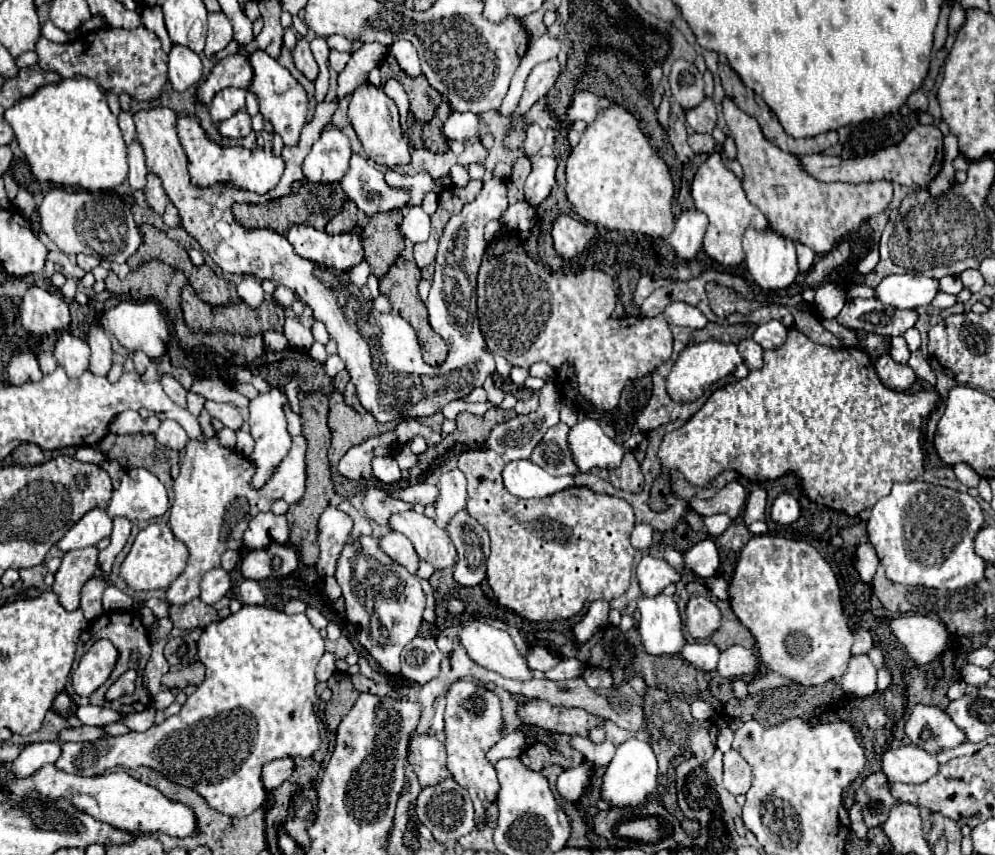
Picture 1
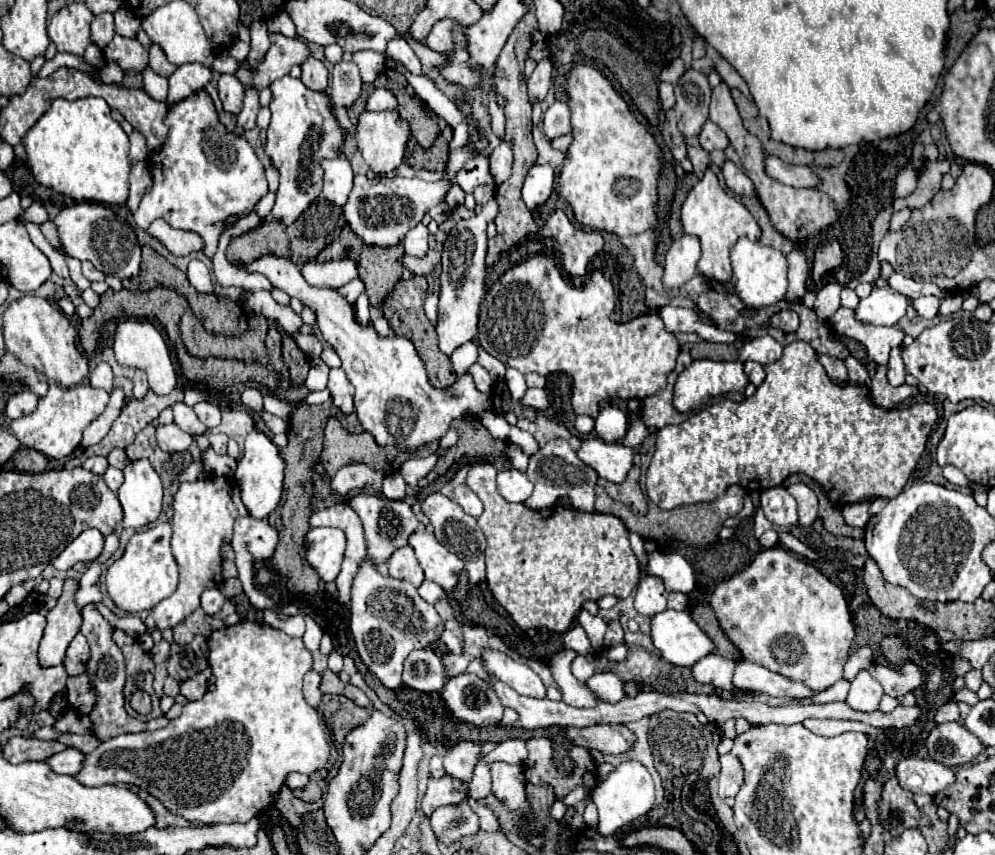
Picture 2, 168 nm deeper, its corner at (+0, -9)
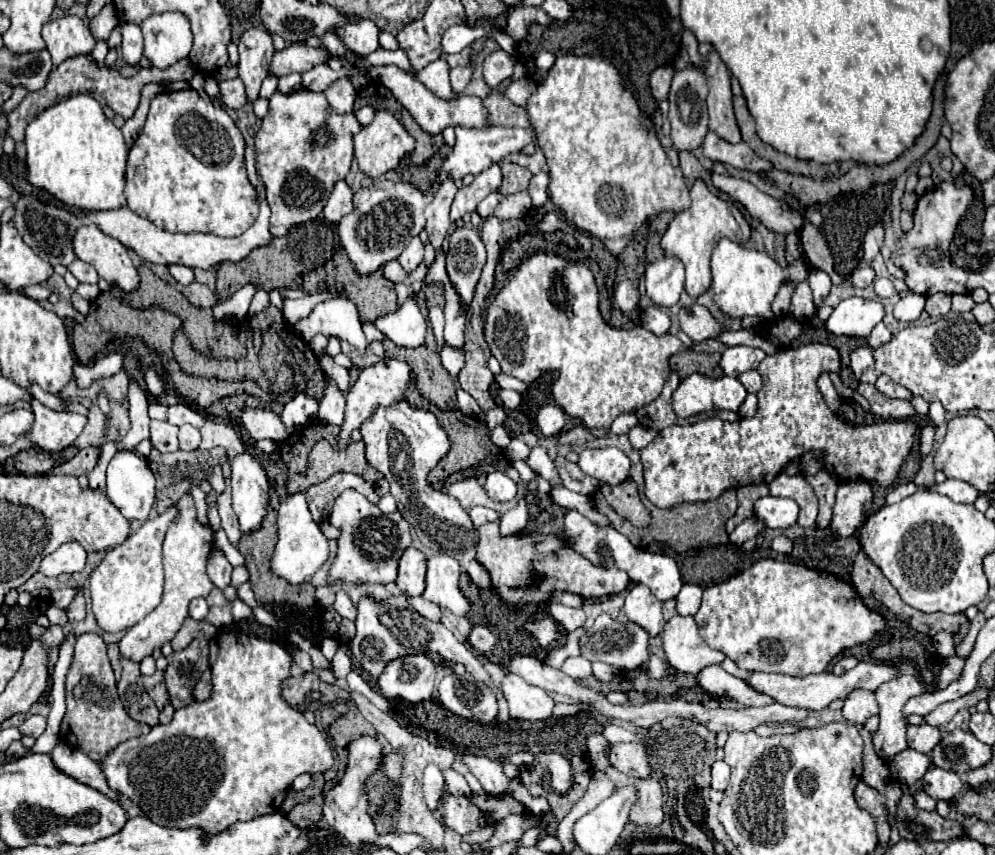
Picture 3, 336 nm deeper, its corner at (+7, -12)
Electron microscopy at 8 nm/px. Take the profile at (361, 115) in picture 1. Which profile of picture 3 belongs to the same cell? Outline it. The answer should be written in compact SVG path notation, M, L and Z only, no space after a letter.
M378 110L372 124L362 126L362 130L354 136L354 154L358 160L358 166L364 174L368 174L370 178L378 178L388 170L394 170L400 160L404 158L404 154L410 154L414 148L416 140L412 138L412 134L400 124L400 120L396 120L390 112L386 110Z

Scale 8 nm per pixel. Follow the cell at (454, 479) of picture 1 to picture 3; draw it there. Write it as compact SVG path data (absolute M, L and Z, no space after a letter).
M474 506L474 508L468 510L468 514L470 514L470 520L474 522L476 528L486 524L486 522L494 522L494 520L500 518L500 514L496 510L490 510L490 508L484 508L484 506Z

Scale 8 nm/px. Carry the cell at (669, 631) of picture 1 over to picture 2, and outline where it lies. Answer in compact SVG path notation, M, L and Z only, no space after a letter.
M667 609L651 619L651 637L655 647L661 651L661 657L673 665L693 667L703 657L715 653L715 643L699 629L699 625L691 619L687 611L673 611Z

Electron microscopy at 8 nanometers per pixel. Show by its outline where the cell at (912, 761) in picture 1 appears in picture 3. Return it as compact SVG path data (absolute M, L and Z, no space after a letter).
M930 768L922 778L922 788L934 800L952 800L952 796L964 792L968 784L954 772L942 768Z

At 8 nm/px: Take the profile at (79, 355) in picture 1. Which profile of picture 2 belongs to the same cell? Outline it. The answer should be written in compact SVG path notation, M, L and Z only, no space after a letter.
M23 295L11 301L3 313L3 339L9 353L27 367L33 367L37 373L45 375L47 381L55 381L63 387L73 387L81 383L89 365L87 359L75 347L77 331L65 319L61 309L53 307L47 299L35 295Z

